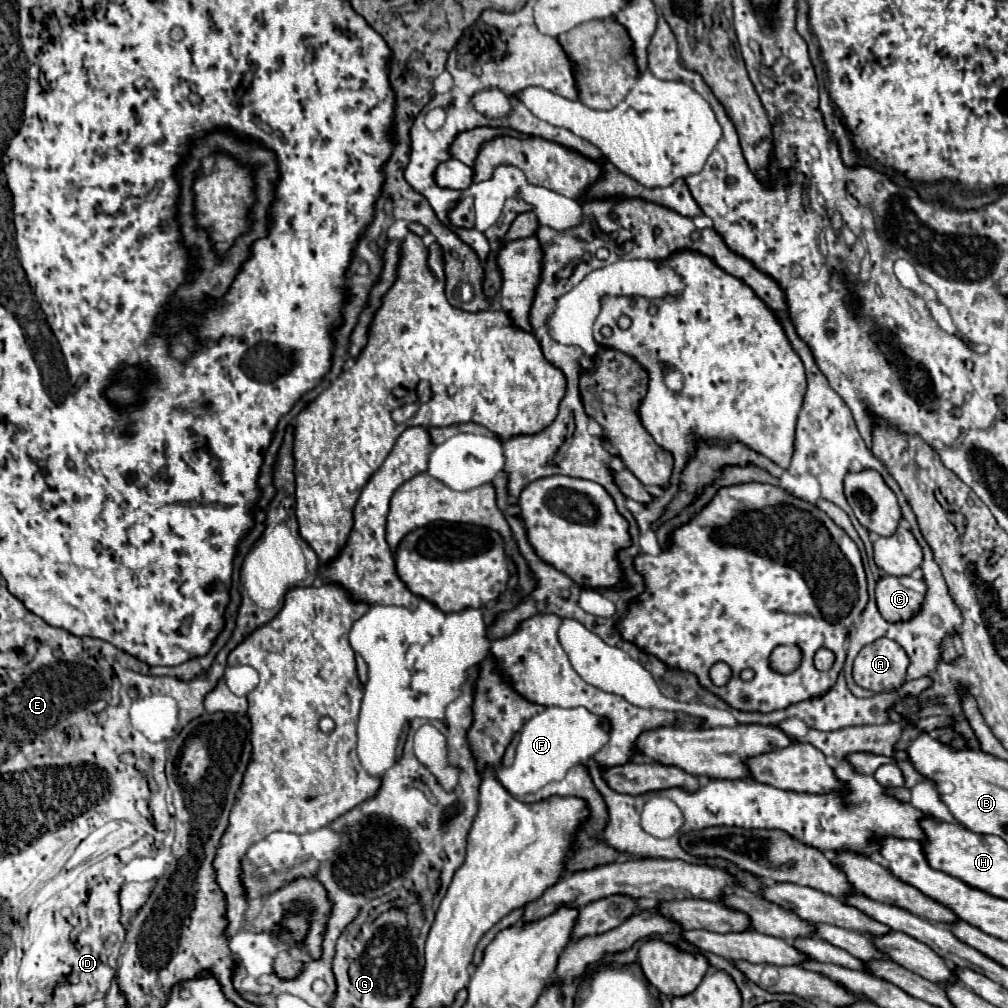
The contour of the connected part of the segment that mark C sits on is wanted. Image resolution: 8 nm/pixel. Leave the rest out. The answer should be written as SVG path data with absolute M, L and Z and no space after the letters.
M885 576L877 582L879 612L887 622L911 620L919 610L927 594L927 584L911 576Z

